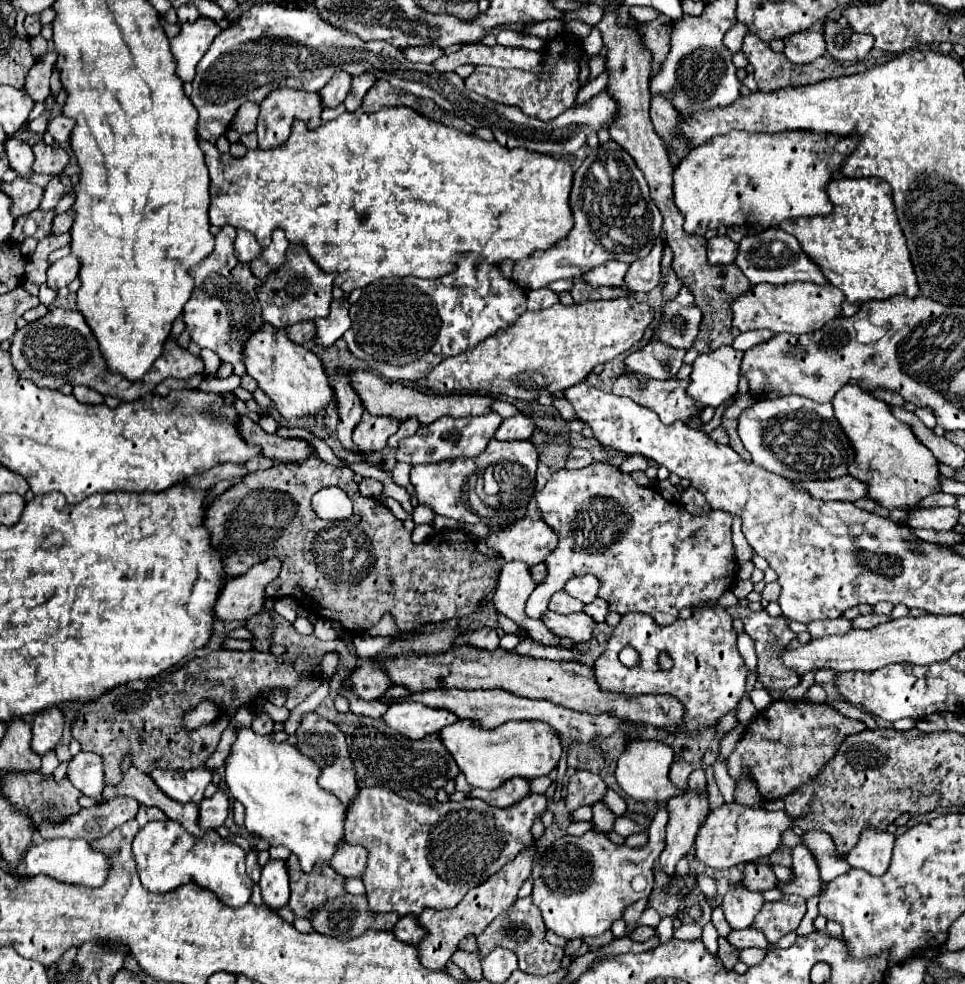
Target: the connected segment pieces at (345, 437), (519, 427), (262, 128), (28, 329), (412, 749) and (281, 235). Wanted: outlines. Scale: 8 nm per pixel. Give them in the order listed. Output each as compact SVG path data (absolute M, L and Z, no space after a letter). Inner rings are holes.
M337 376L333 380L333 390L335 390L335 398L337 398L337 410L339 410L339 422L337 422L337 438L339 442L351 450L351 452L359 452L359 448L353 444L351 440L351 432L355 428L355 424L361 420L363 416L363 406L361 400L357 398L355 390L349 384L347 376Z
M517 414L517 416L511 416L511 418L503 420L495 438L497 440L529 440L533 436L535 428L537 426L529 416Z
M275 90L273 94L269 94L269 98L265 98L265 102L261 102L261 114L257 118L257 136L259 136L259 148L261 150L271 150L277 146L283 146L291 134L293 122L301 120L307 124L309 130L315 130L317 126L321 126L321 98L319 94L311 94L311 92L301 92L301 90Z
M53 308L49 310L41 320L35 320L31 324L25 324L19 328L11 338L11 360L21 378L33 380L41 388L61 388L63 384L83 384L87 388L93 388L101 392L103 396L115 396L121 402L133 402L153 392L153 388L165 380L165 378L193 378L195 374L203 374L203 360L201 356L191 354L189 350L181 348L173 336L167 338L161 356L155 360L151 370L137 382L127 380L121 374L113 374L107 370L107 364L101 356L97 338L89 324L85 322L85 316L77 310L63 310Z
M353 712L345 714L345 722L337 724L339 730L347 736L351 760L355 764L357 784L365 786L385 786L391 790L397 788L443 788L447 780L457 776L457 764L449 750L443 746L439 734L429 734L421 740L411 740L401 734L387 730L389 726L383 720L373 720L367 716L355 716Z
M275 230L271 238L273 238L271 244L267 248L263 248L261 256L255 258L249 264L251 274L255 274L255 278L259 278L259 280L265 280L267 274L277 270L285 262L285 250L289 248L289 240L285 238L285 232L283 230Z

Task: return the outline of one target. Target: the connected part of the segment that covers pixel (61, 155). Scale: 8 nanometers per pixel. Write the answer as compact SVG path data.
M37 142L33 146L35 152L35 164L33 170L37 174L49 174L49 176L57 176L63 172L63 168L69 162L69 154L59 148L57 144L45 144L45 142Z

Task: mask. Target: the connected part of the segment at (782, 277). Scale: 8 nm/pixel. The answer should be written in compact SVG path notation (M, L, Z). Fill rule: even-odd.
M767 228L759 234L749 234L737 244L737 256L735 264L743 270L743 274L749 278L753 286L767 282L767 284L789 284L789 282L815 282L815 284L827 284L825 276L821 274L819 266L805 256L801 250L797 238L791 234L779 230L779 228Z

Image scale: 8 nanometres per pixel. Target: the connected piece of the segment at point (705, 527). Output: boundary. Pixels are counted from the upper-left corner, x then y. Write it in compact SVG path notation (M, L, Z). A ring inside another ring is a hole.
M607 462L591 464L581 470L559 470L555 472L545 488L537 494L537 506L543 512L543 520L559 536L559 546L547 556L547 576L533 590L527 600L529 618L541 618L548 609L549 598L565 586L567 578L577 574L595 574L601 582L597 592L609 604L609 612L645 612L657 620L661 626L669 626L679 618L685 606L697 604L701 600L717 600L733 582L733 570L737 560L731 542L731 522L733 516L721 510L713 510L705 516L691 516L681 510L681 504L667 502L655 486L639 486L629 474L621 474L615 466Z

